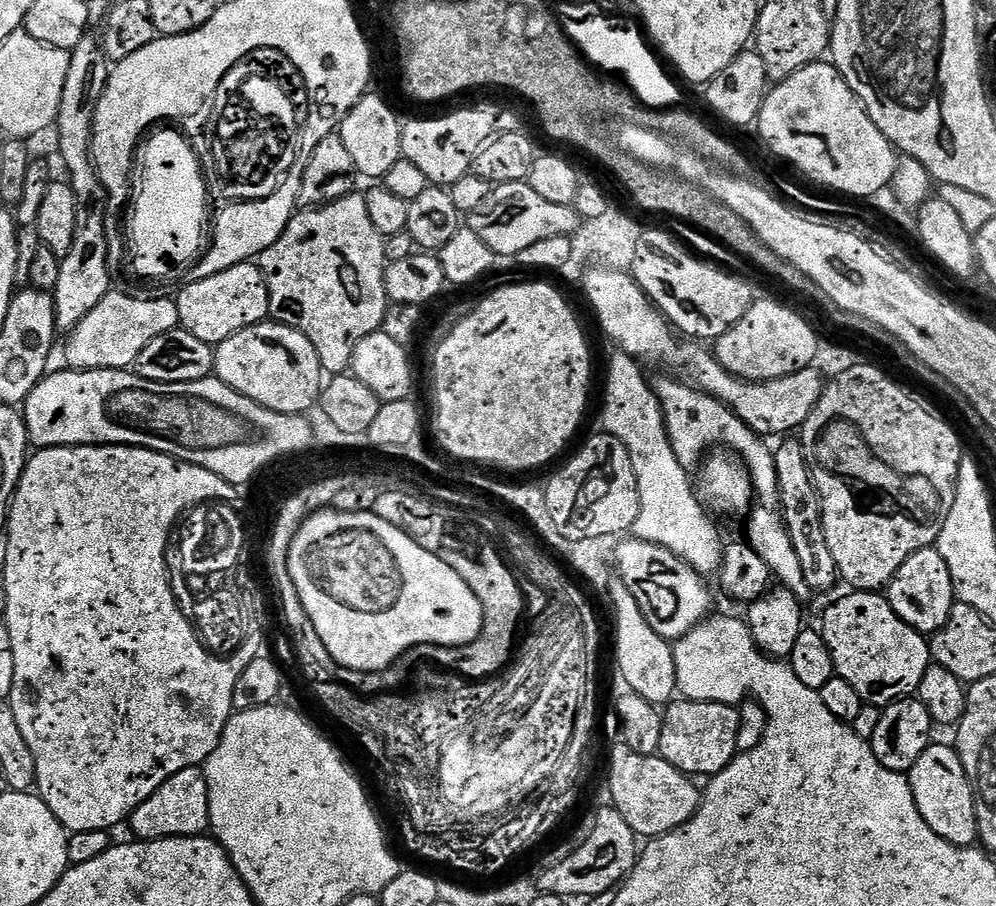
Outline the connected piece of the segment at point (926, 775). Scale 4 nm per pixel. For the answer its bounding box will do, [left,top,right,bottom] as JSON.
[906,742,978,848]

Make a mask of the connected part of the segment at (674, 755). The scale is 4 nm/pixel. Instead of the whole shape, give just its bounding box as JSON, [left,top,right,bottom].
[659,698,740,778]

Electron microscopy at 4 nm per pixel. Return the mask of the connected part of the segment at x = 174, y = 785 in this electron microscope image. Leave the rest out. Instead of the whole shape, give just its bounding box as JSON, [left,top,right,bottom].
[130,767,210,840]

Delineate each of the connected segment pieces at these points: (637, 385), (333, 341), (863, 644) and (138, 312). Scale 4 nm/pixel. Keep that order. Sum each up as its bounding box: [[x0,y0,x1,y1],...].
[[601,349,723,576],[258,190,390,373],[822,590,932,706],[64,290,180,369]]

